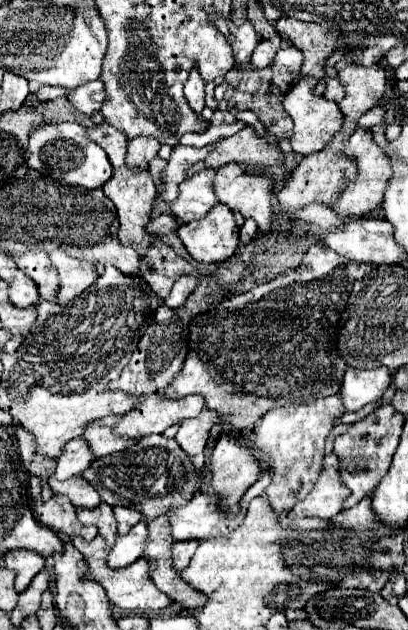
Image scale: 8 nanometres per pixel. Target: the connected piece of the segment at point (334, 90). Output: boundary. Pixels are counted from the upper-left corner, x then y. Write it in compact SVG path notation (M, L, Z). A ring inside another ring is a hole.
M336 52L326 61L328 65L326 65L326 93L324 93L324 97L330 101L340 101L344 97L344 87L338 81L338 72L335 69L336 61L341 58L342 55Z

